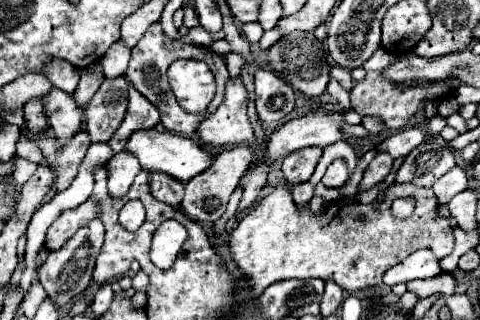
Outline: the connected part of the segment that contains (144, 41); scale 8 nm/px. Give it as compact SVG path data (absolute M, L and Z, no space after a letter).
M159 22L151 24L151 28L145 32L145 36L139 40L139 44L131 50L131 62L129 62L129 68L127 68L127 74L125 74L127 80L129 80L131 84L135 84L135 88L159 110L163 126L165 126L167 130L179 132L179 134L183 134L183 136L189 136L189 134L195 132L195 128L197 128L199 122L201 122L201 116L187 114L187 112L177 104L177 98L175 98L175 94L171 92L171 86L169 86L169 82L167 82L167 68L169 68L171 62L181 60L181 58L187 58L187 56L191 56L191 58L195 58L195 60L201 60L201 62L207 62L209 68L213 70L215 80L217 80L217 94L215 94L215 98L213 98L213 110L211 110L211 112L215 112L215 108L217 108L217 106L223 102L223 98L225 98L225 82L227 82L227 78L229 78L223 56L215 54L211 48L201 48L201 46L191 46L191 44L177 42L177 40L169 40L169 38L163 34L163 30L159 28Z

